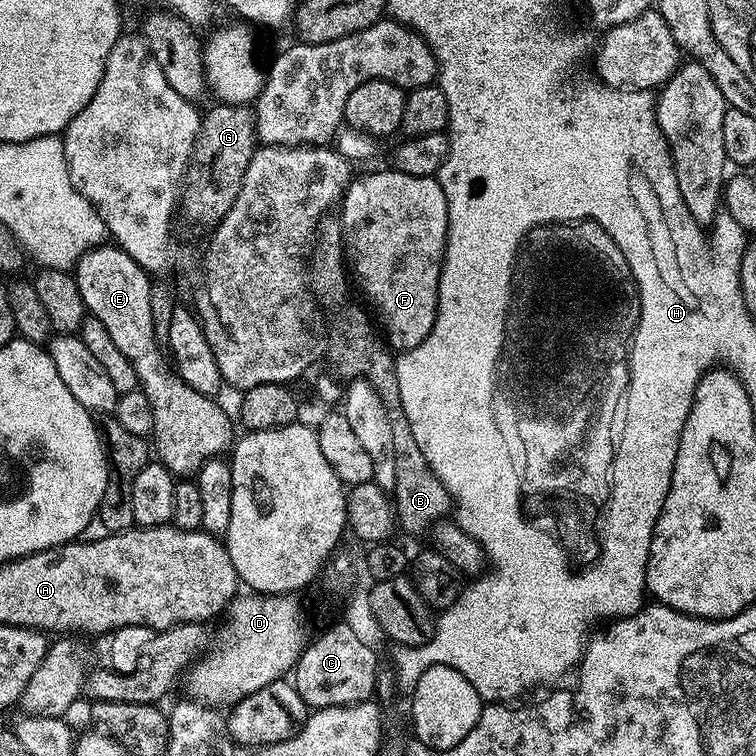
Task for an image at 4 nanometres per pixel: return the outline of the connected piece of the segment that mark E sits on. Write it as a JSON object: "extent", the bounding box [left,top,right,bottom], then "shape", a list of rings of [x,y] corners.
{"extent":[74,242,233,478],"shape":[[[105,242],[82,254],[74,275],[78,290],[82,290],[82,302],[90,315],[106,326],[118,350],[130,358],[130,366],[134,366],[140,379],[138,386],[146,398],[150,398],[150,406],[154,406],[154,430],[150,440],[155,455],[156,452],[160,455],[157,456],[159,463],[166,465],[177,478],[191,477],[207,460],[219,457],[223,453],[220,451],[233,443],[232,424],[213,397],[198,394],[198,390],[186,386],[182,378],[169,369],[165,353],[158,342],[154,342],[154,317],[150,315],[154,284],[148,281],[151,280],[149,273],[115,243]]]}

